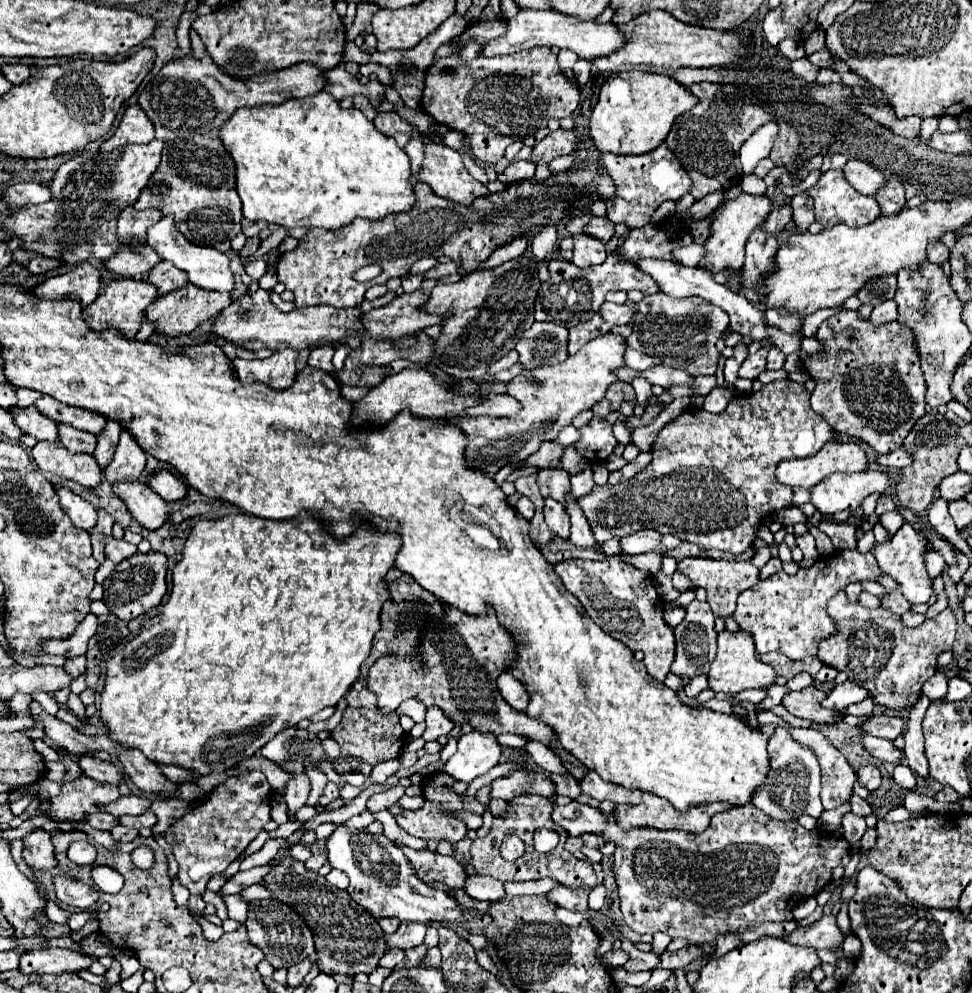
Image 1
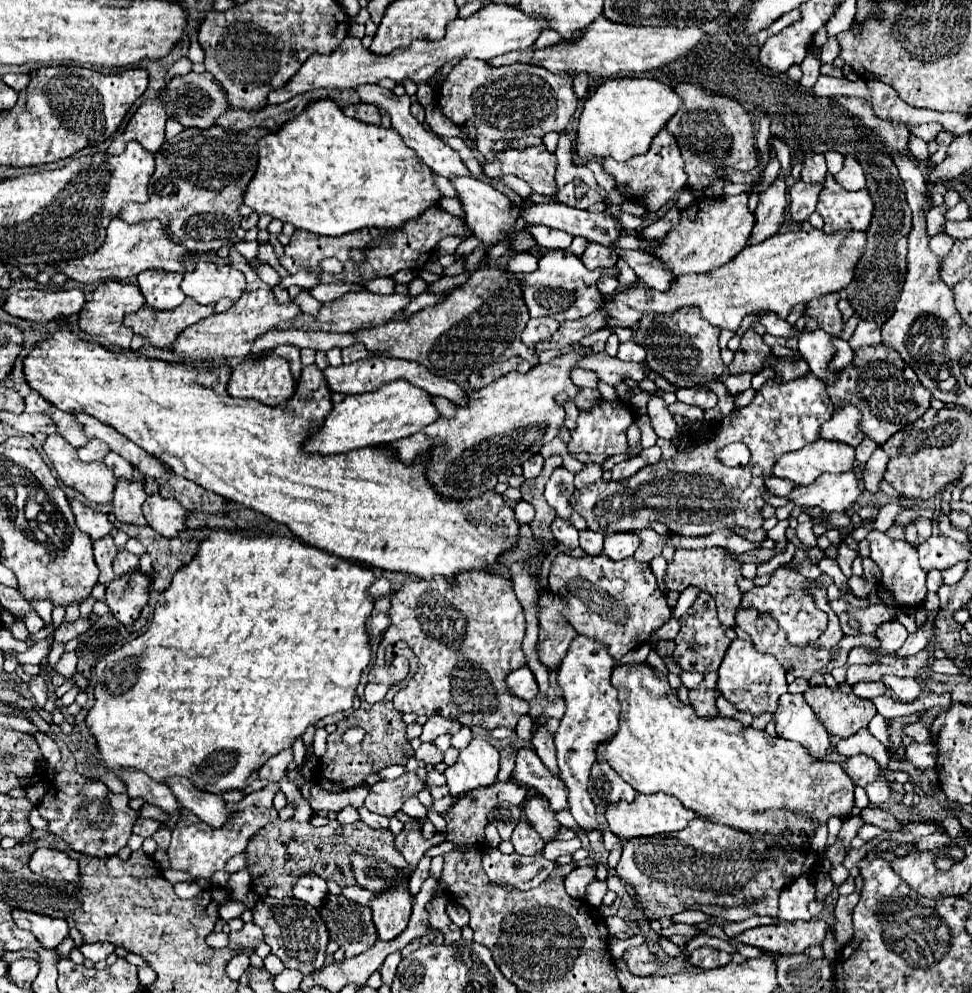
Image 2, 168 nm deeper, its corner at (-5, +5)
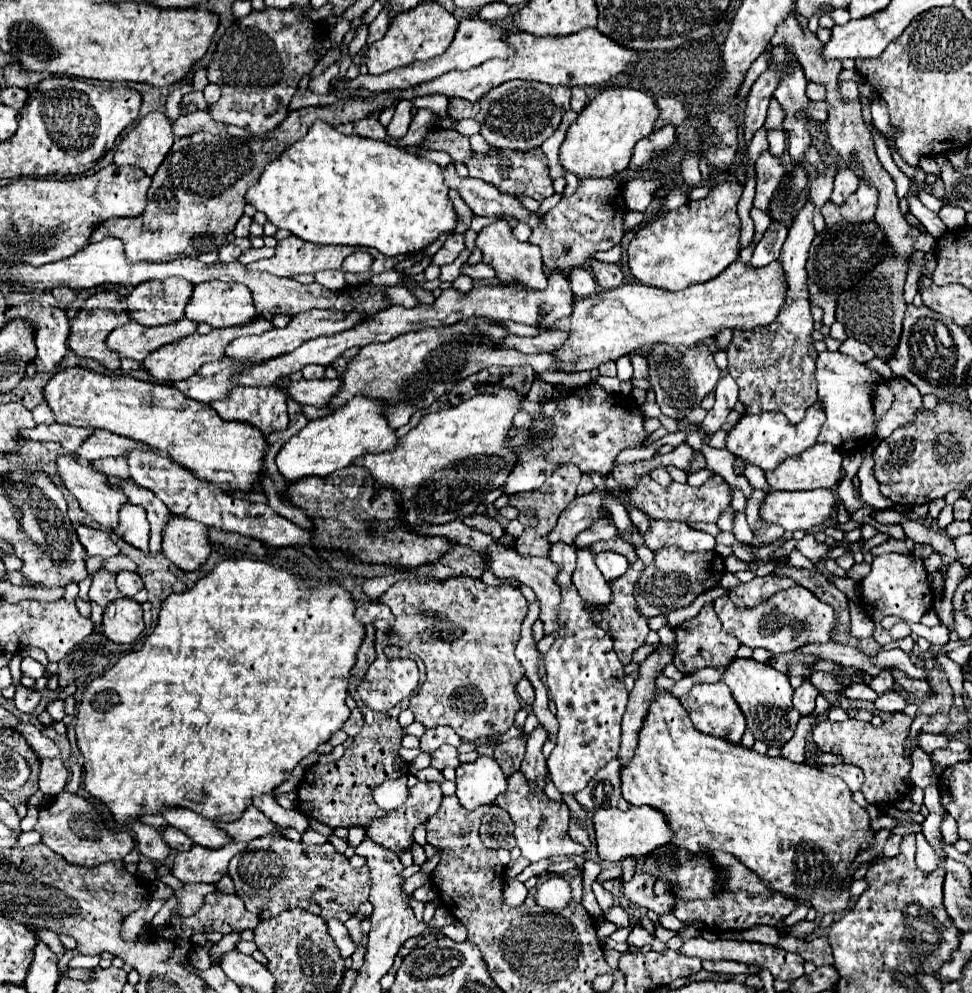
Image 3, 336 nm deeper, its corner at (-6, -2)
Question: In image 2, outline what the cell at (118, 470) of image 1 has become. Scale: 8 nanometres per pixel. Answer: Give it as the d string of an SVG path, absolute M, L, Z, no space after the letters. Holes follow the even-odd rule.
M117 481L115 499L113 499L113 513L121 523L131 525L147 525L143 515L143 503L147 493L143 491L141 481Z

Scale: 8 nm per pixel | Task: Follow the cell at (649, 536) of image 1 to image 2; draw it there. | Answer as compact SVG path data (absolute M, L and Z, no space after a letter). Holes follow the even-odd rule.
M631 533L607 535L605 537L603 555L605 557L611 557L613 561L621 561L621 559L631 557L637 547L639 547L639 537L637 535L631 535Z

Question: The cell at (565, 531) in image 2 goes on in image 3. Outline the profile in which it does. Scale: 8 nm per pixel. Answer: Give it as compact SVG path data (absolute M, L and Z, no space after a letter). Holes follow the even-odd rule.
M566 542L552 544L550 560L560 566L556 582L562 586L562 604L558 610L558 638L544 654L546 686L550 698L556 702L556 718L560 722L558 742L548 758L548 770L554 786L562 794L574 796L600 768L604 768L612 758L618 758L620 722L628 704L628 690L624 688L624 664L614 652L612 638L594 624L572 586L576 546Z

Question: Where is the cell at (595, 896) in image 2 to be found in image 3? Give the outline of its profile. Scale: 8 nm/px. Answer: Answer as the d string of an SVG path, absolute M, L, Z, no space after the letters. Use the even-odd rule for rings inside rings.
M612 906L612 908L606 912L606 918L608 918L608 920L612 920L618 928L628 926L628 914L626 914L620 906Z

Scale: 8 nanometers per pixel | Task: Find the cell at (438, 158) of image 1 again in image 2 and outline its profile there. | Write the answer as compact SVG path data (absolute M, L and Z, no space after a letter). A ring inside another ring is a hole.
M457 177L453 181L453 185L459 191L459 199L467 213L467 227L473 231L473 235L479 241L483 241L485 245L497 245L497 243L509 241L509 249L515 253L527 253L537 245L535 239L531 235L527 235L525 231L513 233L515 217L511 215L511 201L503 193L497 193L491 185L471 179L471 177Z

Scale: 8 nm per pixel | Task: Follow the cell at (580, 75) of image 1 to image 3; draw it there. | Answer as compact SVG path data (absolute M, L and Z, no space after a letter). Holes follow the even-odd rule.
M572 88L572 110L580 112L586 106L586 92L582 88Z

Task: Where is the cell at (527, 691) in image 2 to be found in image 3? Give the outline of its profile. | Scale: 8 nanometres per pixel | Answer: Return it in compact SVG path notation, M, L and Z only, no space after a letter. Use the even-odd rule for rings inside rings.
M522 678L522 680L516 684L516 692L518 692L518 696L520 696L526 704L532 704L532 702L534 702L534 688L532 688L532 684L530 684L528 678Z

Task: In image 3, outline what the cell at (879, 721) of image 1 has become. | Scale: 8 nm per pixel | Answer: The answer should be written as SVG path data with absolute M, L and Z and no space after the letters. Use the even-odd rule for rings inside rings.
M922 732L922 734L918 736L918 744L920 744L920 748L922 748L926 754L932 754L932 752L938 750L938 748L946 748L948 736L946 736L946 734L928 734L928 732Z

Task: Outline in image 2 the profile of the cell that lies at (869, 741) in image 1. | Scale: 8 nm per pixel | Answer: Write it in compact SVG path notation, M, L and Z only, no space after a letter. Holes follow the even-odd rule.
M913 743L905 747L905 759L909 759L917 769L933 769L937 761L937 749L931 747L931 743Z

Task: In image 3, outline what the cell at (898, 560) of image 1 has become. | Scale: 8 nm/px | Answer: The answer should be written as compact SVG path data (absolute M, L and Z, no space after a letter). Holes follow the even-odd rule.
M880 554L872 560L872 572L862 580L862 604L866 614L878 624L884 616L898 616L904 622L920 622L922 614L934 604L934 592L928 584L928 572L920 558L912 554Z

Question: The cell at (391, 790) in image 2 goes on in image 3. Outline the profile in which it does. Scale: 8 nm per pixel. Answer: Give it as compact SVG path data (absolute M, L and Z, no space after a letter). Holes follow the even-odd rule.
M418 782L416 786L410 788L408 792L408 800L396 808L396 810L390 810L386 812L386 816L378 816L378 818L372 818L366 826L366 836L372 838L374 842L394 850L394 852L400 852L404 848L410 848L410 844L414 842L412 838L412 832L418 824L426 822L440 806L440 800L442 800L442 790L440 790L440 782Z

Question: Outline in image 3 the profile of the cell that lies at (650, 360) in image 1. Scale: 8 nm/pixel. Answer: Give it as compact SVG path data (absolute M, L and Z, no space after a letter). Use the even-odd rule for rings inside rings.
M622 356L616 360L616 366L618 366L618 378L620 380L630 380L632 378L632 360L630 356Z

